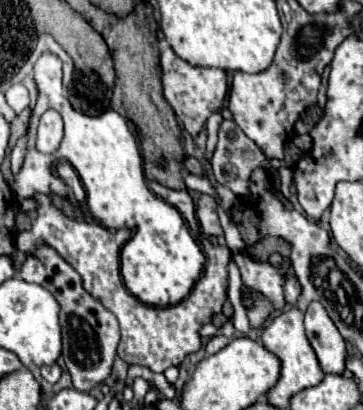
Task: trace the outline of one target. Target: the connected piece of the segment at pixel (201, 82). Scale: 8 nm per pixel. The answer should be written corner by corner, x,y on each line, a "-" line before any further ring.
161,40
161,70
163,70
163,92
167,102
171,104
171,108
177,114
177,120
183,124
183,128
191,134
197,136
203,128
207,118
213,112
221,112
223,108
223,100
227,96
227,72
225,70
217,70
217,68
195,68
191,64
187,64
185,60
181,60
171,46

